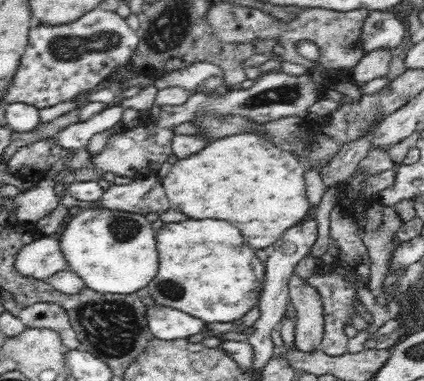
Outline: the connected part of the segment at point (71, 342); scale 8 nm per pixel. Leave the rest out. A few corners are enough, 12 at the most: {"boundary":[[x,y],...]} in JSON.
{"boundary":[[57,303],[22,308],[26,328],[55,331],[68,351],[80,345]]}

